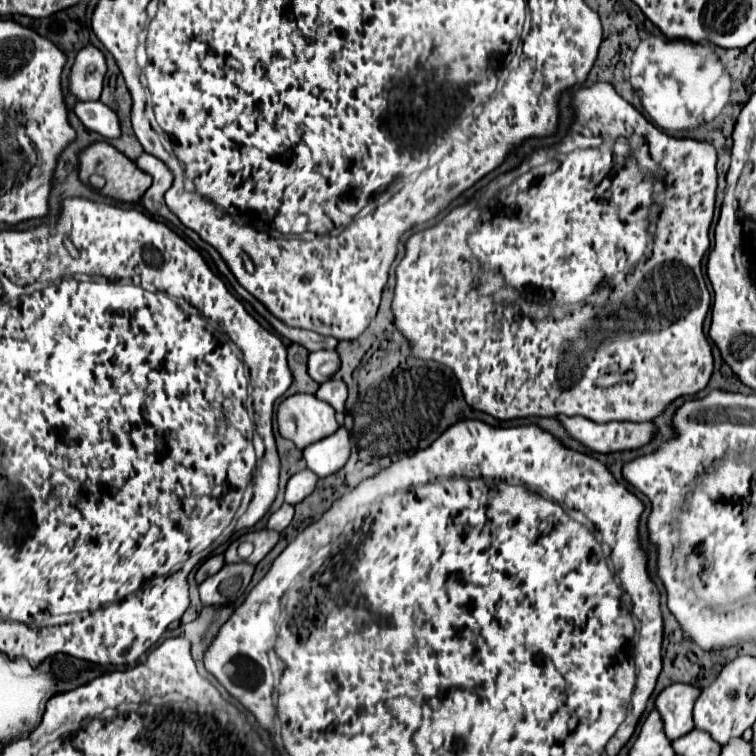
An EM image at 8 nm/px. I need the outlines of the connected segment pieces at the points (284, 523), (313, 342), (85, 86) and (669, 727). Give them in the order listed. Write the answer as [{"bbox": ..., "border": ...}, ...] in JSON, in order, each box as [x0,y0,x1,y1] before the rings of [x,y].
[{"bbox":[267,504,293,532],"border":[[[283,504],[277,512],[273,512],[273,514],[269,516],[267,528],[277,530],[277,532],[283,532],[283,530],[289,526],[291,520],[293,520],[293,506],[291,506],[291,504]]]},{"bbox":[253,302,337,352],"border":[[[253,302],[253,306],[255,306],[255,310],[281,334],[281,336],[285,336],[285,338],[289,338],[291,342],[295,342],[295,344],[301,344],[301,346],[305,346],[309,352],[317,352],[317,350],[333,350],[335,346],[337,346],[337,340],[335,338],[331,338],[331,336],[321,336],[321,334],[317,334],[317,332],[309,332],[309,330],[299,330],[299,328],[289,328],[289,326],[285,326],[281,320],[277,320],[261,302]]]},{"bbox":[69,44,107,100],"border":[[[89,44],[75,58],[69,76],[69,88],[79,100],[99,100],[105,74],[107,74],[105,54],[93,44]]]},{"bbox":[655,684,701,740],"border":[[[671,684],[667,686],[655,706],[665,722],[665,734],[669,740],[677,740],[695,728],[693,724],[693,704],[699,698],[701,688],[691,684]]]}]

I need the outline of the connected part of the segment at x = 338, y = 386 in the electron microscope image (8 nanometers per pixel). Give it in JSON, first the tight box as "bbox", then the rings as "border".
{"bbox":[315,380,347,412],"border":[[[327,380],[319,386],[315,396],[327,404],[331,404],[337,412],[343,412],[347,400],[347,386],[343,380]]]}

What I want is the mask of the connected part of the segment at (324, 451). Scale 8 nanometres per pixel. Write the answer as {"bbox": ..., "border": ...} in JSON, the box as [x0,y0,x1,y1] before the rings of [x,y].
{"bbox":[303,426,351,478],"border":[[[339,426],[337,432],[315,444],[309,444],[303,450],[307,468],[313,470],[319,478],[325,478],[343,468],[343,464],[349,460],[349,454],[351,454],[351,442],[345,426]]]}

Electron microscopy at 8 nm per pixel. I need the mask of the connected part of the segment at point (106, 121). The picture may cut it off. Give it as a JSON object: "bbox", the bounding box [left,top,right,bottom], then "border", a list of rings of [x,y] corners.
{"bbox":[75,102,121,138],"border":[[[79,102],[75,106],[75,114],[89,130],[101,134],[103,138],[121,136],[121,126],[119,126],[117,114],[103,102]]]}

